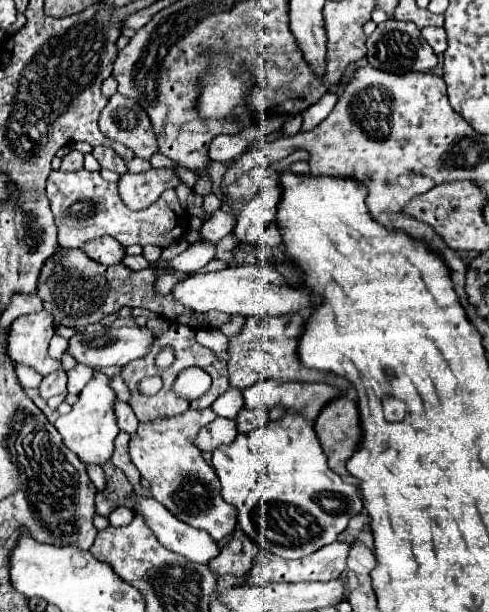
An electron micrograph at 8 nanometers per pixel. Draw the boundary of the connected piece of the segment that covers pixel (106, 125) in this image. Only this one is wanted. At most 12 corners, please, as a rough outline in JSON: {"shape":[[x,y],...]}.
{"shape":[[115,93],[99,131],[149,159],[157,151],[147,113]]}

